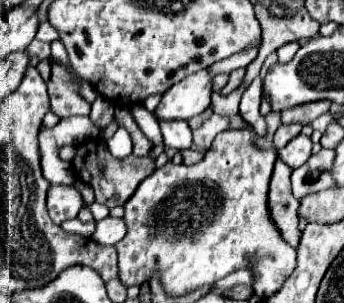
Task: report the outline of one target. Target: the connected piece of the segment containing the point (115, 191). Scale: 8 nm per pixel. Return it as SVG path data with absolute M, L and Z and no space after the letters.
M89 140L77 146L75 158L73 158L73 168L79 174L79 180L89 184L95 190L95 200L99 204L105 204L107 208L115 206L125 206L125 202L135 194L137 186L155 172L155 160L153 158L141 158L141 156L127 156L123 160L117 160L111 156L107 150L105 140Z

